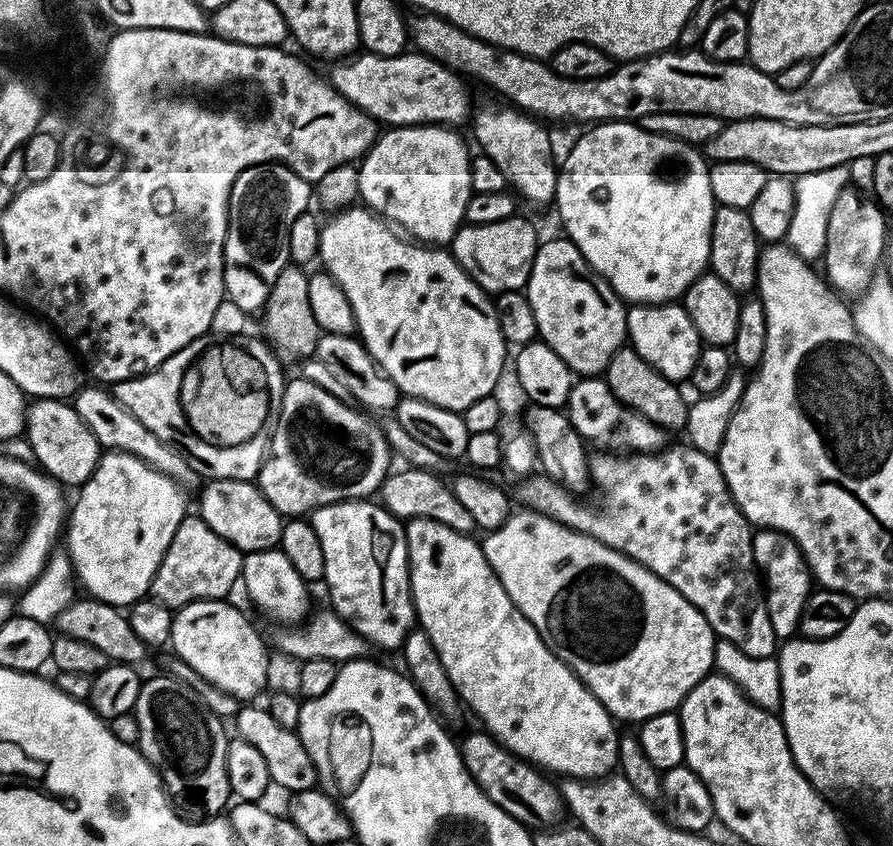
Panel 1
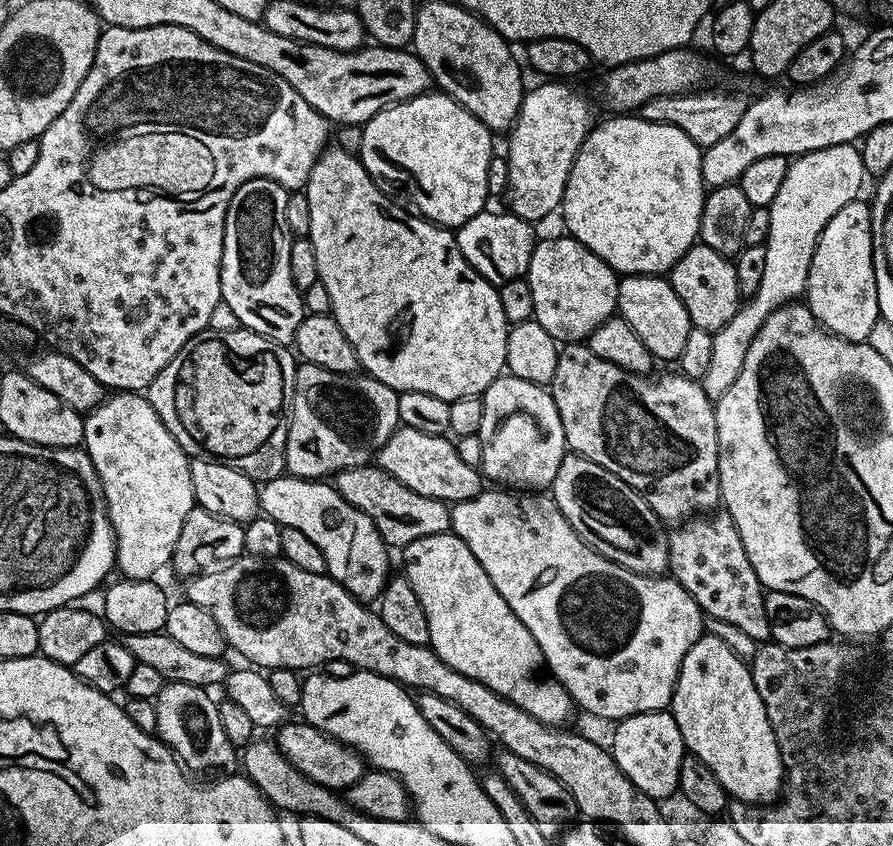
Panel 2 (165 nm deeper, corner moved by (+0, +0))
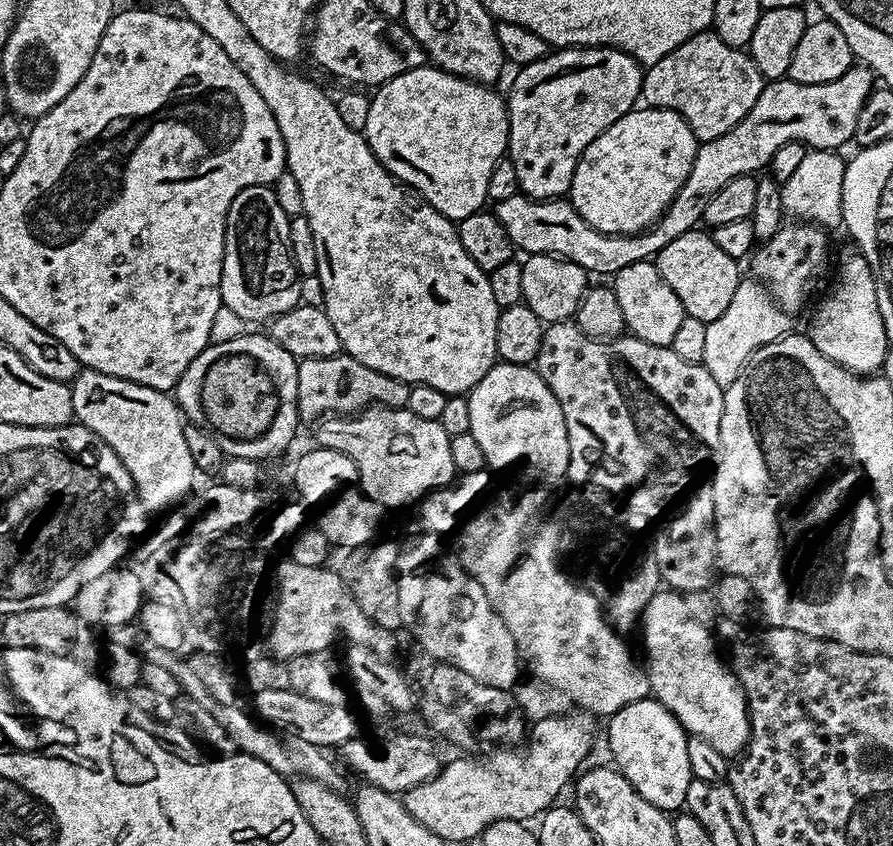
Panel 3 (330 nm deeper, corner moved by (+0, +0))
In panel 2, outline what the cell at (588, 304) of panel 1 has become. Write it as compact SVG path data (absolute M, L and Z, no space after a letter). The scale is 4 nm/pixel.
M570 235L552 236L549 240L544 240L544 238L537 239L534 250L530 254L530 266L528 267L526 279L530 290L534 294L534 318L542 326L542 330L546 330L546 334L550 334L558 342L587 341L588 336L594 334L594 330L598 330L598 326L602 326L602 322L606 322L611 316L617 315L616 299L618 298L618 286L620 285L617 272L610 266L606 266L606 262L602 262L602 258L598 258L598 254L586 250L586 246L582 246L582 242L578 242Z

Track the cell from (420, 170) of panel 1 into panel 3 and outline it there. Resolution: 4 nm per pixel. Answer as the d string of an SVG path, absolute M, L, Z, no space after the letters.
M435 66L403 72L371 93L370 114L362 135L382 166L401 185L407 186L413 193L420 192L419 199L448 220L465 220L485 207L494 162L505 159L508 150L508 105L505 97L501 93L499 96L496 90L495 87L475 84L473 80L443 72Z

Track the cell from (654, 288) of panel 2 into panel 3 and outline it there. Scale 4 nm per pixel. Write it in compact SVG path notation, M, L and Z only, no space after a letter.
M652 260L634 262L623 270L618 270L611 277L610 286L614 294L618 294L624 327L631 335L654 346L663 348L671 346L674 342L674 334L685 316L684 307L682 302L678 302L678 294L674 294L674 290L670 290L670 285L662 279L662 274L658 274Z

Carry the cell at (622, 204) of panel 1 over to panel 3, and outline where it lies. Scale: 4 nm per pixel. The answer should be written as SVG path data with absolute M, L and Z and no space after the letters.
M637 106L618 118L618 122L602 130L602 134L598 134L598 138L586 146L574 170L570 203L586 223L594 226L594 230L619 236L637 235L644 229L651 228L670 206L674 194L678 194L682 182L686 182L690 166L694 166L697 147L696 135L676 112L665 108Z

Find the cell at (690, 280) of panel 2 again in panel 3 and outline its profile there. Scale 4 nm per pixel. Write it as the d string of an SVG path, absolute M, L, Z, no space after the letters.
M693 230L682 234L682 238L674 238L670 246L654 257L658 274L670 285L670 290L678 294L678 302L682 302L684 315L698 318L703 324L714 322L714 318L722 318L726 306L730 306L730 298L734 298L734 290L738 290L742 279L741 265L730 254L726 254L715 244L714 238L707 231Z

